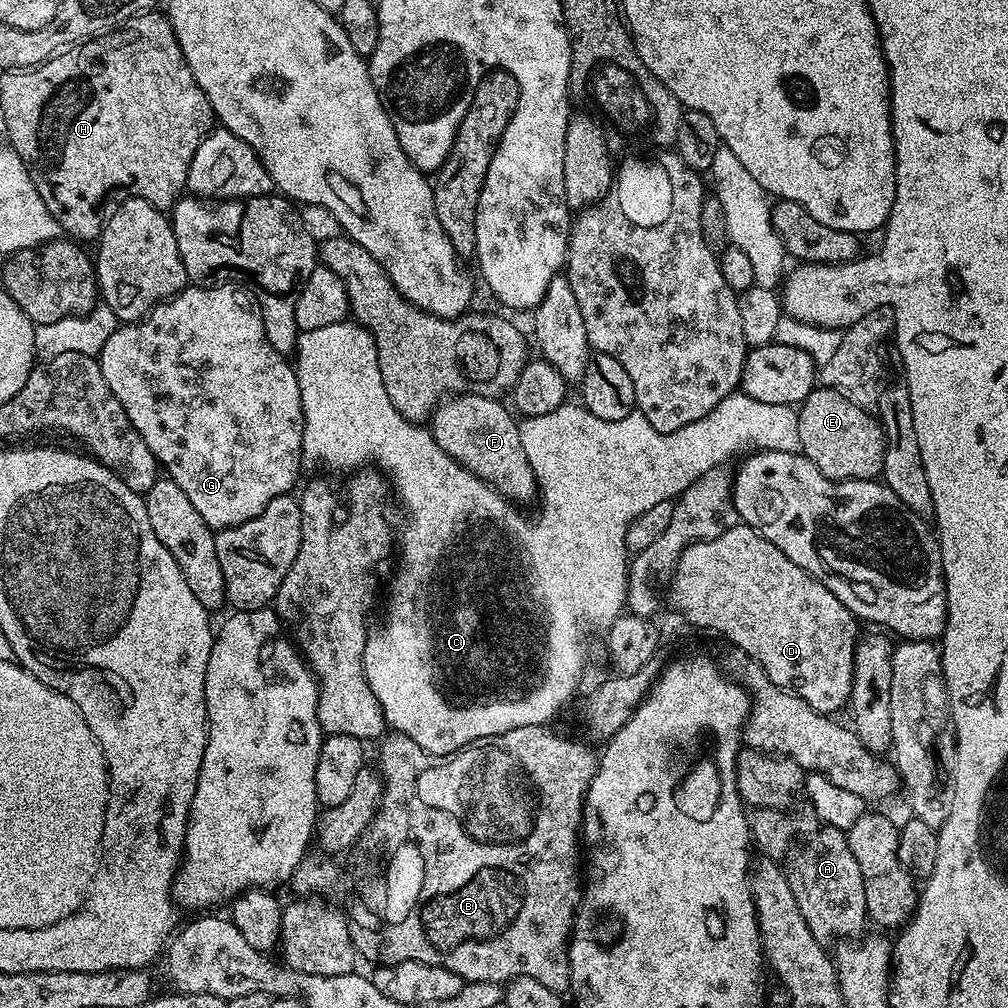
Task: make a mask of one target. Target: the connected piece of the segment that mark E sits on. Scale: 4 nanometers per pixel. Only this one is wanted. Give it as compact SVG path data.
M816 386L798 408L800 452L831 480L870 480L884 471L884 426L835 387Z

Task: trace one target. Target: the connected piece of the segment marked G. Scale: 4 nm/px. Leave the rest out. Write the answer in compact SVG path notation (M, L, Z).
M236 286L185 287L183 292L172 299L156 305L143 320L128 322L117 327L116 332L110 334L110 338L106 338L106 346L102 346L98 359L102 378L106 378L106 386L110 386L114 398L122 402L122 410L126 410L134 430L142 434L142 442L150 446L157 465L163 471L165 468L168 471L165 473L170 479L178 482L182 490L186 490L186 496L190 498L190 502L194 502L194 510L202 514L204 521L213 530L246 522L259 514L274 498L287 496L293 491L296 475L300 476L302 472L301 448L304 445L304 407L300 397L300 383L296 377L295 367L289 361L288 364L284 361L287 360L285 353L274 350L274 346L270 346L264 324L260 320L260 313L254 307L247 291Z

